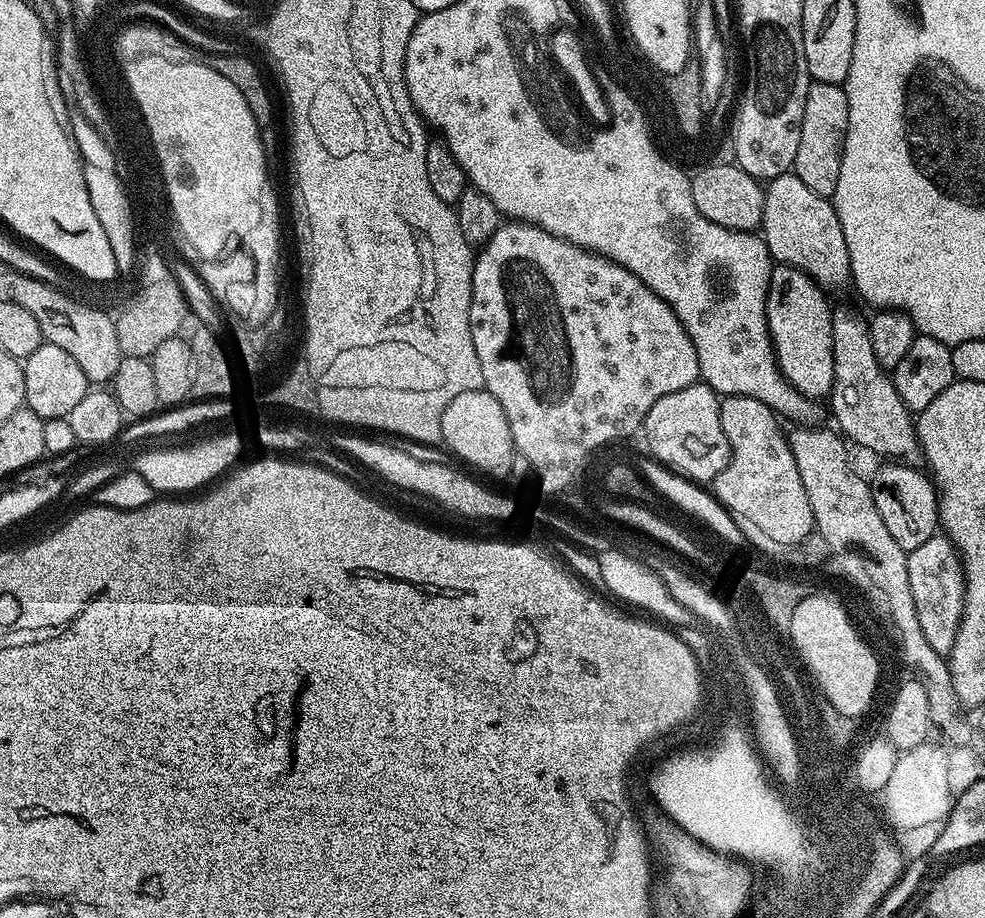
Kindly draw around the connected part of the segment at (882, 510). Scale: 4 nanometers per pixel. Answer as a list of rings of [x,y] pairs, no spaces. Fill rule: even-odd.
[[[884,462],[876,472],[876,480],[872,484],[874,506],[878,506],[878,514],[882,514],[882,522],[886,522],[886,530],[894,537],[894,542],[902,546],[905,552],[913,552],[926,538],[937,535],[940,518],[940,505],[936,485],[923,471],[912,468],[908,462]]]

